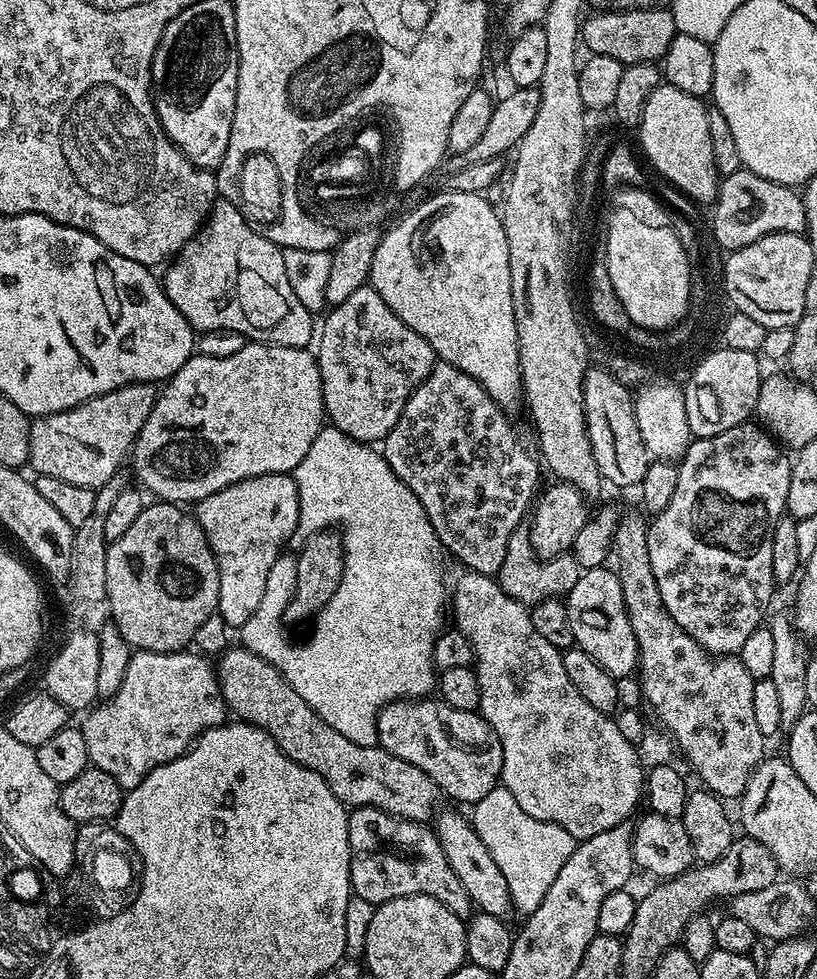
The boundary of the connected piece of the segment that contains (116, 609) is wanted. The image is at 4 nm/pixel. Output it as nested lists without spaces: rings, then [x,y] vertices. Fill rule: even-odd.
[[[152,502],[126,529],[122,538],[111,541],[106,550],[106,605],[112,611],[111,623],[134,650],[141,652],[178,652],[192,644],[198,626],[217,615],[220,599],[218,562],[210,542],[191,511],[175,502]]]

